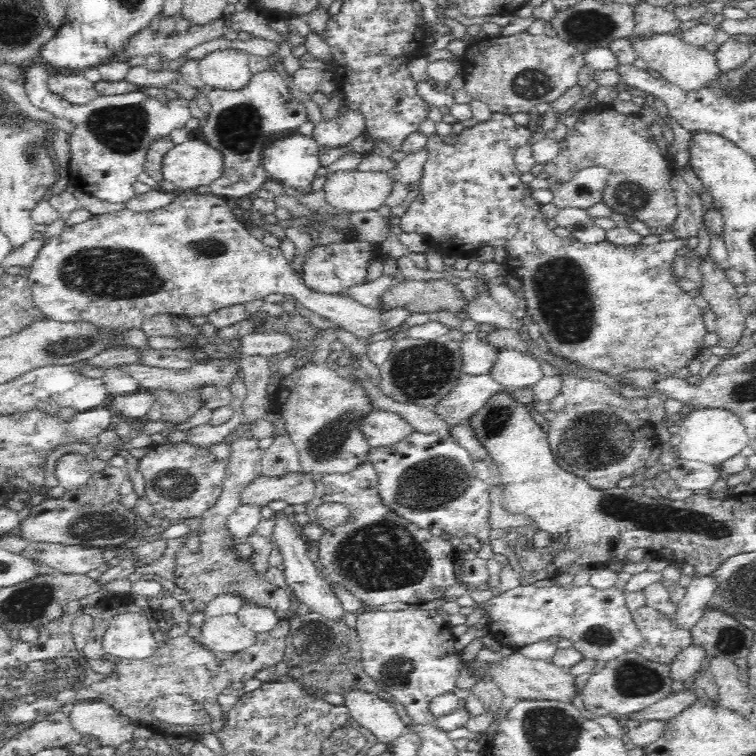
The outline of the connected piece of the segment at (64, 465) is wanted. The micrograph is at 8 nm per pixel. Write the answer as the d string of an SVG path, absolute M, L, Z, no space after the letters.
M68 452L58 458L56 477L66 491L83 486L93 476L86 455Z

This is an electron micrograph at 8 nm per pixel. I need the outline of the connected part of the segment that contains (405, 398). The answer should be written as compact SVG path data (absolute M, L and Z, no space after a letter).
M459 328L448 329L446 334L430 340L404 337L397 340L393 351L379 367L382 393L396 402L418 405L435 412L435 408L459 384L463 372L461 342L465 333Z

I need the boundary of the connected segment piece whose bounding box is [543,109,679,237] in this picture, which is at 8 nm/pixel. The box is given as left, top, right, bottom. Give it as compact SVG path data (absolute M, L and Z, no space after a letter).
M615 109L604 110L604 112L585 112L580 120L569 128L568 134L560 140L559 145L560 152L556 158L543 166L546 178L554 176L560 183L567 183L585 168L604 168L608 170L608 178L600 192L600 202L604 202L613 212L625 214L629 221L642 220L650 228L649 234L652 236L671 236L675 220L679 217L679 208L671 185L674 163L660 152L656 138L648 124L640 119L639 115L626 115Z

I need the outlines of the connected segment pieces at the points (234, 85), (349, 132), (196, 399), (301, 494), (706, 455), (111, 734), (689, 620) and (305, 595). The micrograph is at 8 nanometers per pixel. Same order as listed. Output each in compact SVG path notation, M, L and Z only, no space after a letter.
M216 51L199 62L200 78L216 92L232 92L246 89L252 74L249 56L241 51Z
M344 106L345 117L334 119L329 122L318 122L316 124L313 139L319 149L337 149L346 147L355 138L364 134L365 127L362 117Z
M156 386L148 389L152 395L152 406L146 414L146 420L168 420L172 423L188 420L206 402L202 397L202 387L204 386L186 386L184 390L170 390Z
M302 471L280 477L261 475L249 484L242 494L242 503L265 507L270 502L285 502L290 506L307 504L315 498L312 474Z
M728 410L692 412L682 420L679 434L681 442L677 445L678 458L714 467L742 452L749 443L748 435L745 433L740 421L738 421L738 417L728 412Z
M98 701L81 702L71 712L77 734L97 737L103 747L118 748L132 739L137 724L120 715L110 705Z
M694 574L687 587L687 593L680 601L680 612L671 622L678 627L691 630L710 607L718 587L719 580L715 574Z
M284 513L277 514L275 524L273 539L277 542L278 549L284 556L283 565L285 569L283 570L283 575L285 576L285 582L301 603L308 606L311 613L320 614L320 616L331 622L344 622L347 611L344 609L340 598L335 595L335 589L332 584L324 579L318 564L307 556L310 546L301 537L297 525L290 523Z

